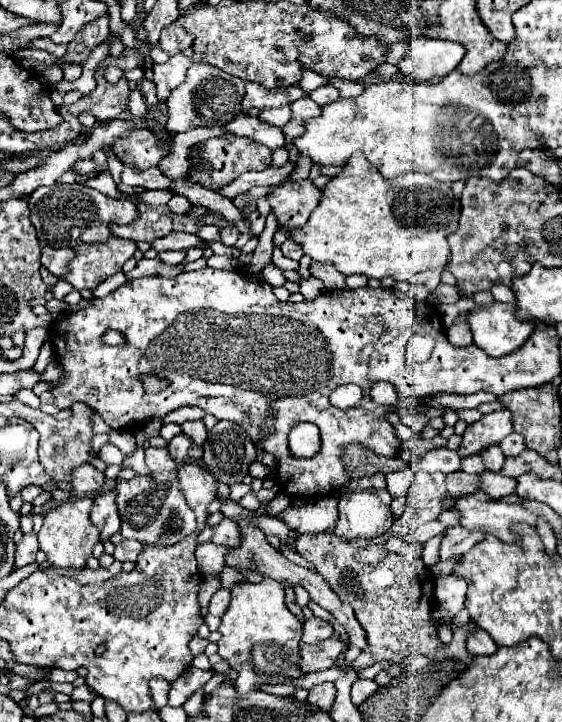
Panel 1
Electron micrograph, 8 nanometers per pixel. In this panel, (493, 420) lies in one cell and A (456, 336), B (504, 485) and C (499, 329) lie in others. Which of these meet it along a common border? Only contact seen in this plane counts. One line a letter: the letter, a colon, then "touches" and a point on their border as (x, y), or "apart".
A: apart
B: apart
C: apart

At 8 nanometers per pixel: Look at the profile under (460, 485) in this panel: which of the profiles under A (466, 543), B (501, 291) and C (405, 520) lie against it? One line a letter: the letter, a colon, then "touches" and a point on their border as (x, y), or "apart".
A: apart
B: apart
C: touches (446, 485)

